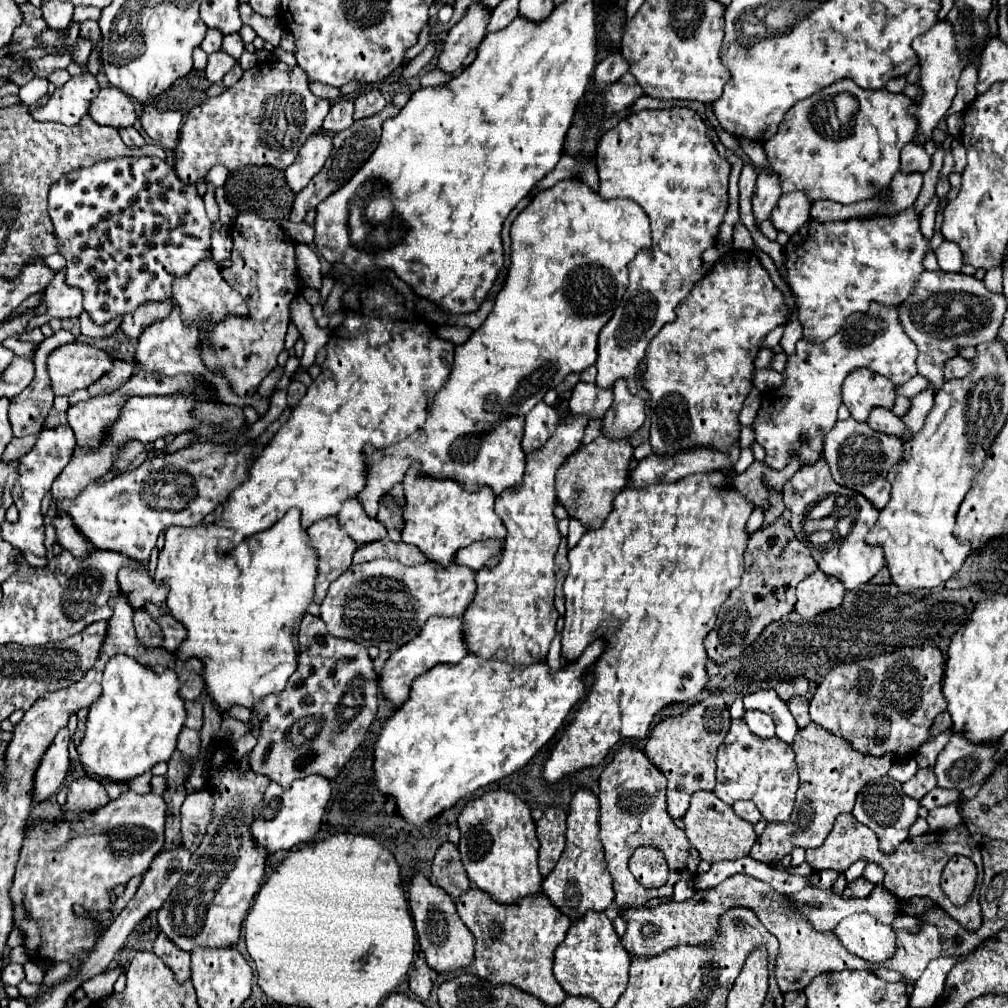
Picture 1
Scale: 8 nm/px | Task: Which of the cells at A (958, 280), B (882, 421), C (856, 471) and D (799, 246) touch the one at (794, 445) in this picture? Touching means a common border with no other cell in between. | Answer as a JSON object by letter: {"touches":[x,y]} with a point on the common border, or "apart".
{"A":{"touches":[909,337]},"B":"apart","C":{"touches":[826,435]},"D":{"touches":[846,320]}}

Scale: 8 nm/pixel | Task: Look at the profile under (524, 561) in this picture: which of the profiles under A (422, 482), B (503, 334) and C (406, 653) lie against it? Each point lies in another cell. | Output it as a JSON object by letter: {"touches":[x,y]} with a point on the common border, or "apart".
{"A":{"touches":[500,518]},"B":{"touches":[521,479]},"C":{"touches":[465,633]}}

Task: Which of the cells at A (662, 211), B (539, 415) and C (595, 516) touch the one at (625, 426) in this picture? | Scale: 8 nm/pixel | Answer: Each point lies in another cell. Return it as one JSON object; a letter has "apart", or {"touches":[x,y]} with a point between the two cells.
{"A":{"touches":[626,383]},"B":"apart","C":{"touches":[614,438]}}

